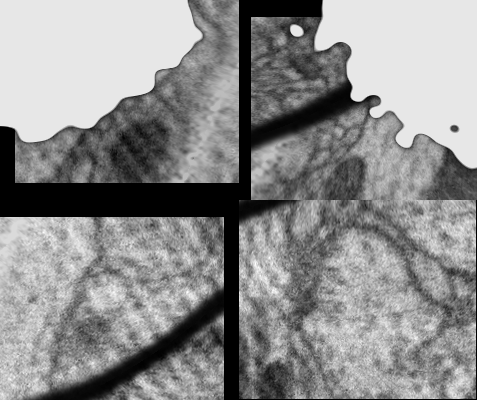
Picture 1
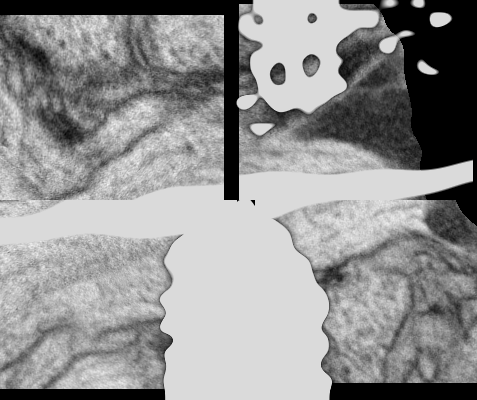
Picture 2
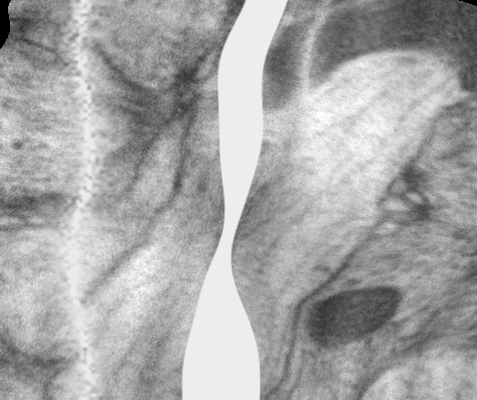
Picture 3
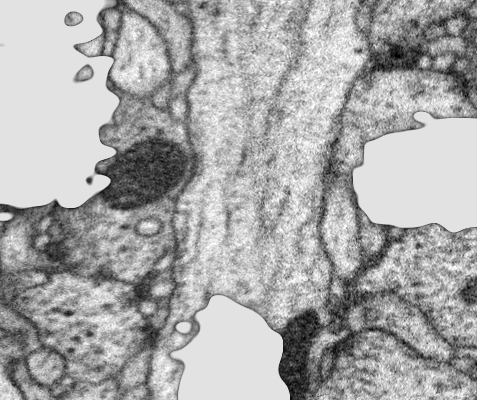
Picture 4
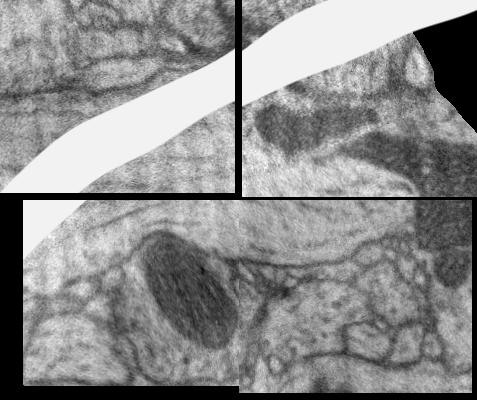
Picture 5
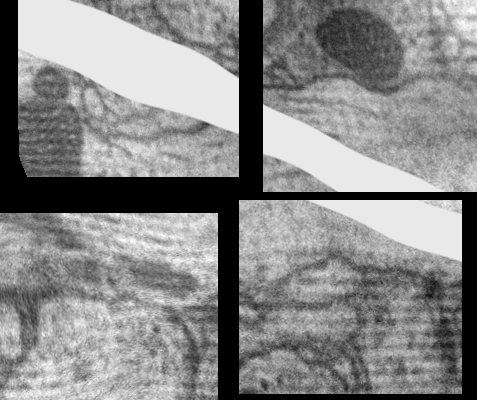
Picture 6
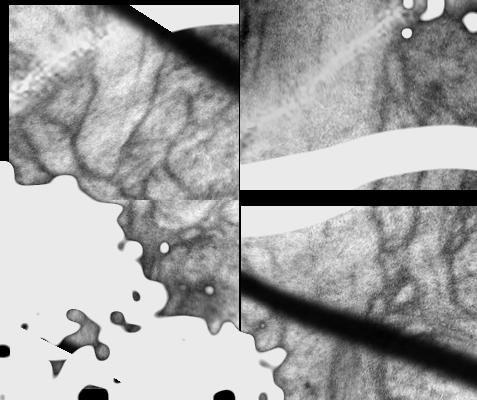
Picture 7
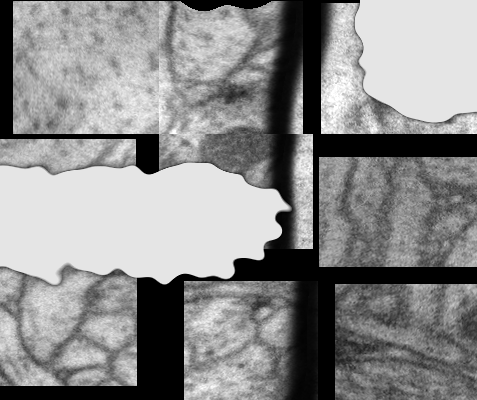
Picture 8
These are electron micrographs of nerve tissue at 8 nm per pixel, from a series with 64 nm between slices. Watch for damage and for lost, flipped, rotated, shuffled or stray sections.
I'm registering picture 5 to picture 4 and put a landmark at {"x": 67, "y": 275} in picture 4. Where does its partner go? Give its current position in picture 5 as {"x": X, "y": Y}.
{"x": 269, "y": 346}

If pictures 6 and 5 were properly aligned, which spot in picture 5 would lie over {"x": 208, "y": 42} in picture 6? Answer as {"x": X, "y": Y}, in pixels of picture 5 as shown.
{"x": 310, "y": 285}

